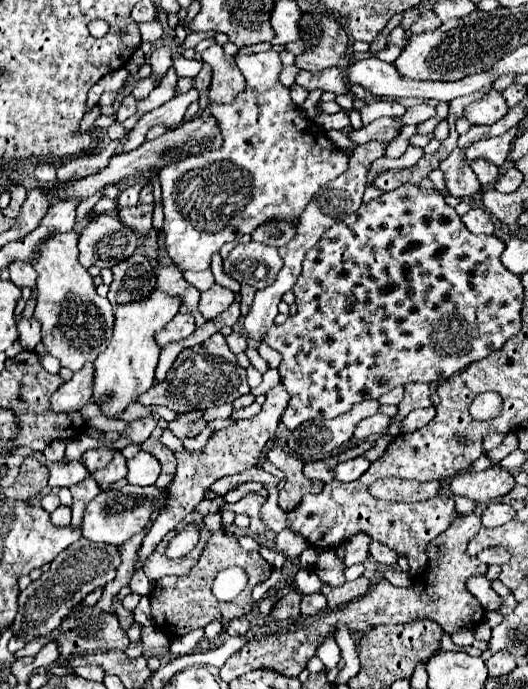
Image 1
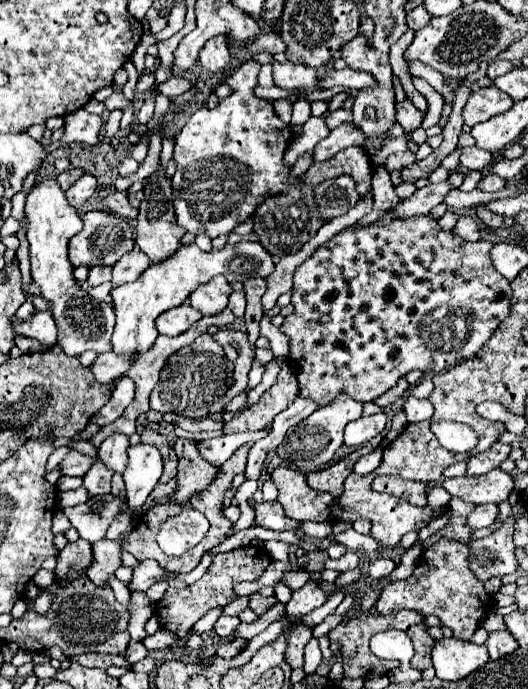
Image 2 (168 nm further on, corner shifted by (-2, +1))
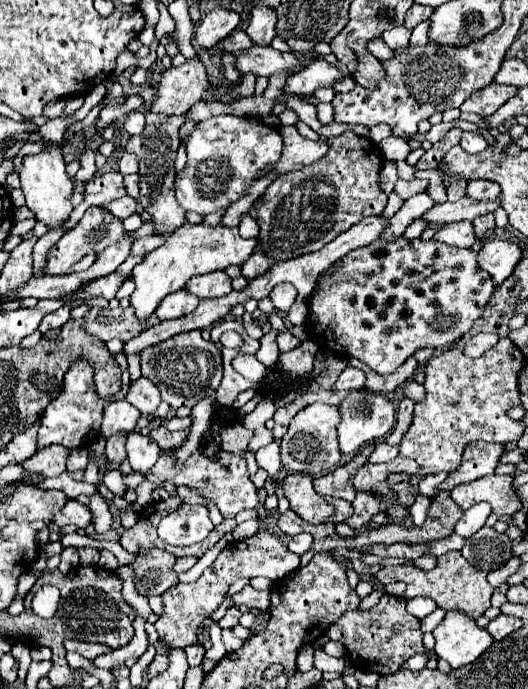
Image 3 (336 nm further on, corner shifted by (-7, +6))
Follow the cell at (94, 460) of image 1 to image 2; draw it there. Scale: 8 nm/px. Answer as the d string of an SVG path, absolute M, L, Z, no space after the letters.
M70 449L68 455L62 459L62 463L58 465L58 469L60 469L62 475L72 475L72 477L78 475L78 477L84 477L92 463L94 463L94 459L82 455L82 453L74 451L74 449Z

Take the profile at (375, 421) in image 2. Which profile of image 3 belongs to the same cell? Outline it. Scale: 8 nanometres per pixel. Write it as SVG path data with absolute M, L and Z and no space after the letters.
M369 390L367 392L353 392L345 398L345 402L339 408L343 414L343 420L337 430L339 430L339 448L343 454L359 452L365 444L385 436L395 424L395 408L393 408L391 400L383 394L373 394Z

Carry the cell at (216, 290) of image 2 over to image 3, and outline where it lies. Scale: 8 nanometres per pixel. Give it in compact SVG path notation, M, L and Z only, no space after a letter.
M213 272L213 274L201 274L197 278L191 278L187 282L187 292L195 294L197 298L205 300L205 298L223 298L225 294L229 294L231 288L231 278L225 272Z

